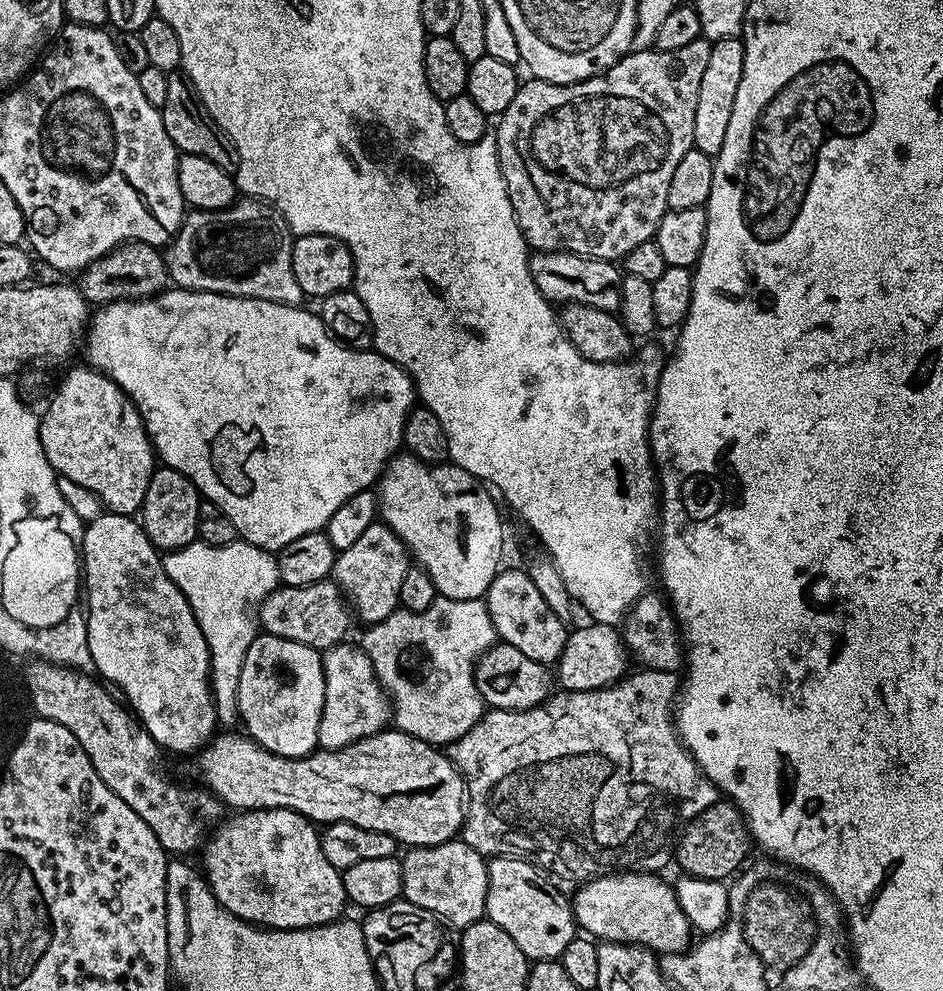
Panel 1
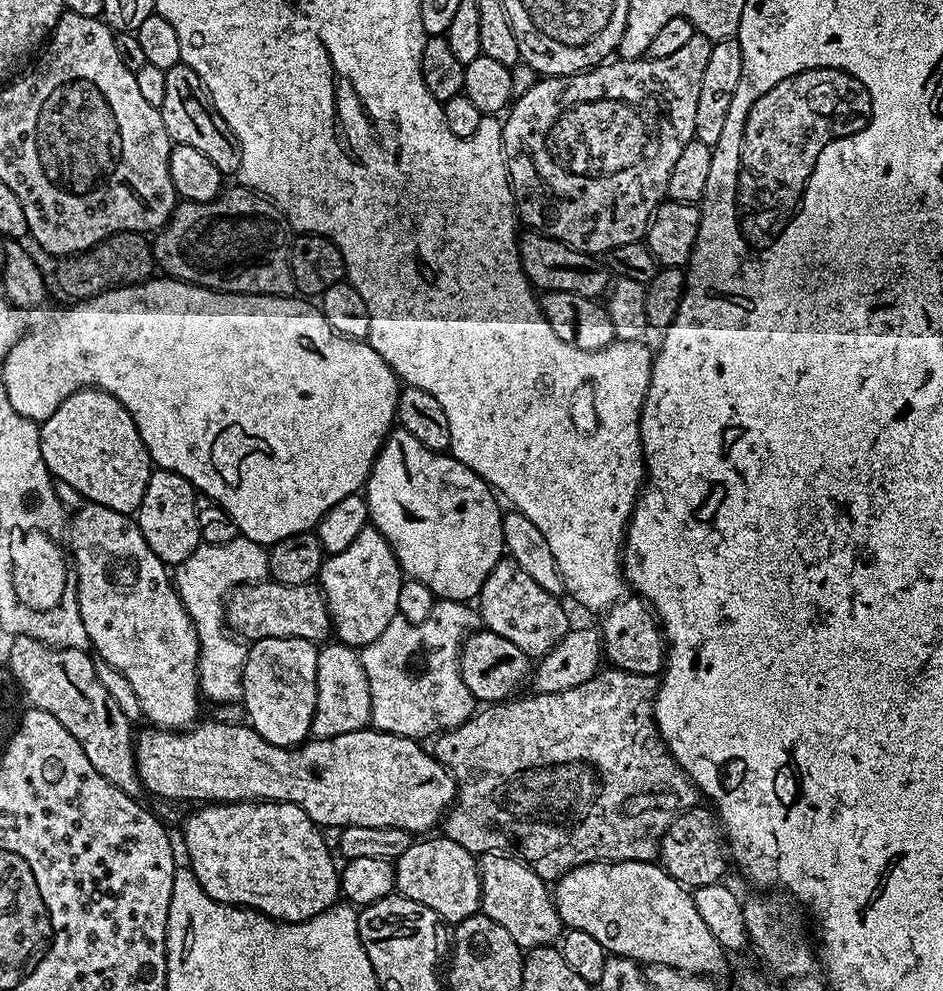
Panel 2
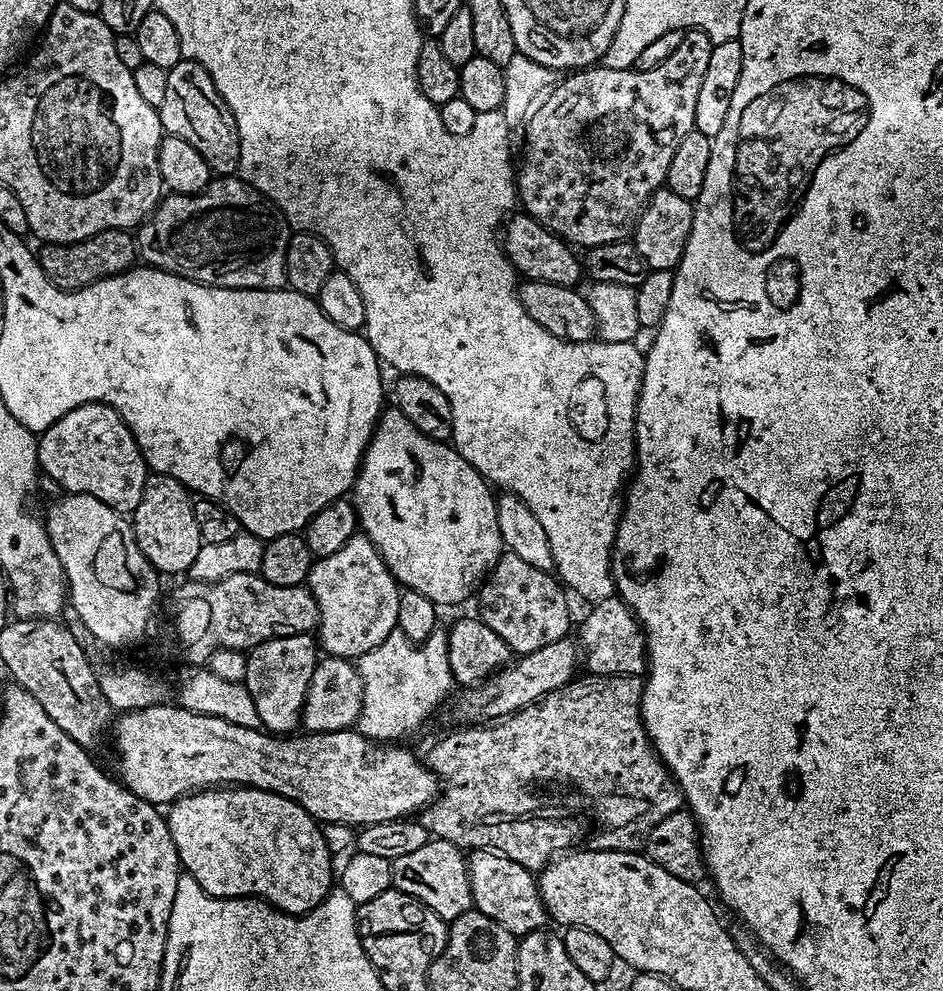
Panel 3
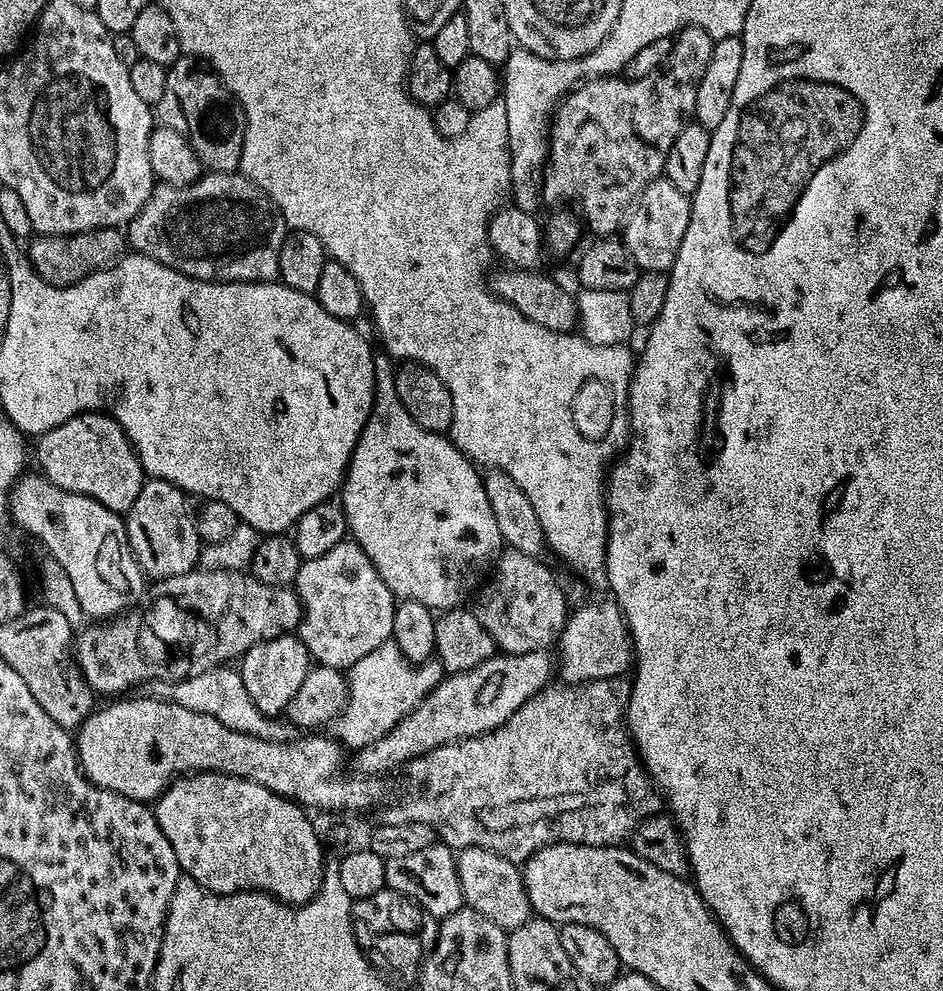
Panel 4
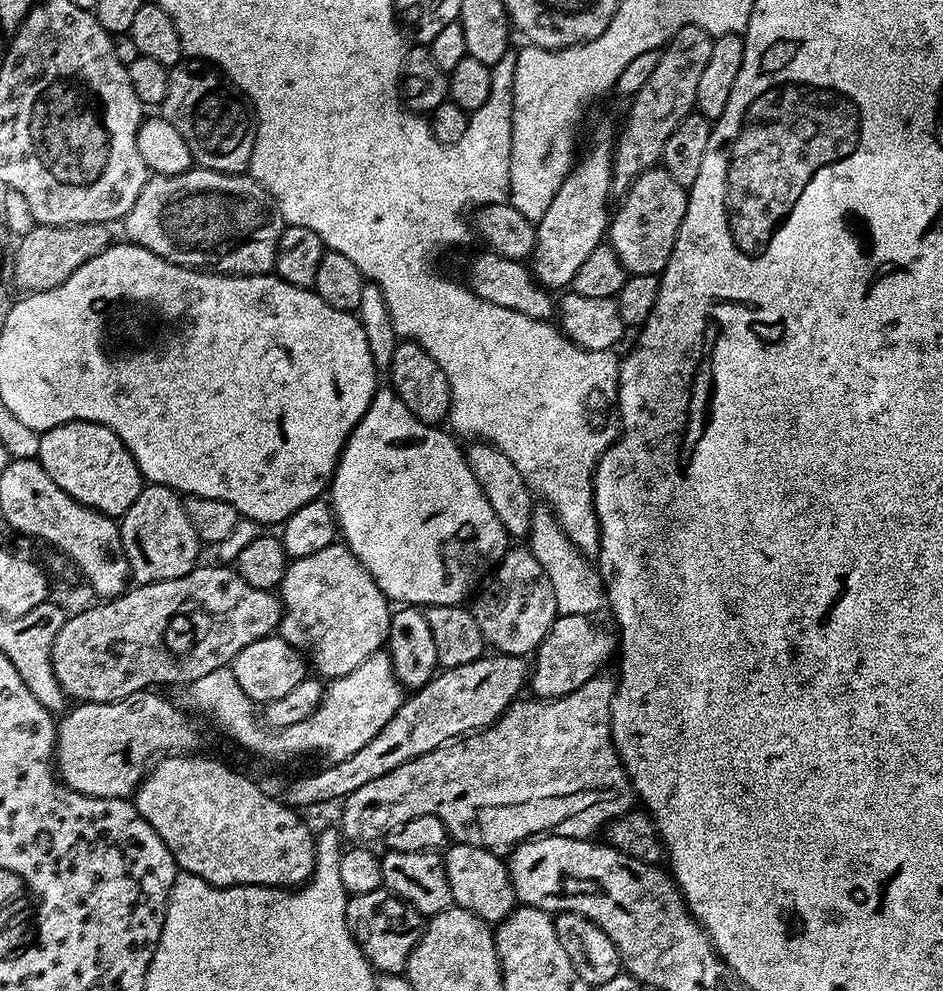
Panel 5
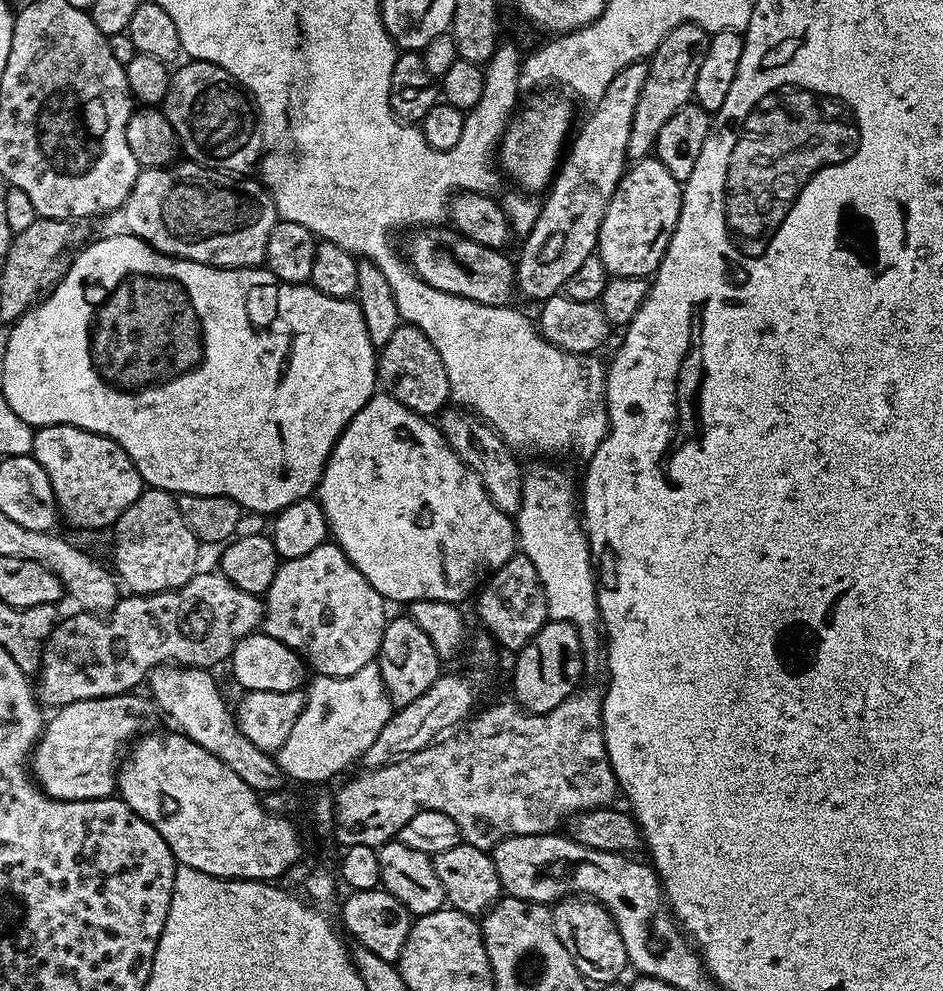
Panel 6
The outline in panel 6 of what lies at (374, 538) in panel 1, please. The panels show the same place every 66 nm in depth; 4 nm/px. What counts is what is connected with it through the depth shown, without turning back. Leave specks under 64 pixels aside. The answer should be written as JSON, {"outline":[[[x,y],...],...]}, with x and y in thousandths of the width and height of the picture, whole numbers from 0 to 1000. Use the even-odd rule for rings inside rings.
{"outline":[[[345,547],[320,563],[300,566],[291,579],[291,587],[286,587],[279,607],[280,641],[311,654],[332,679],[340,682],[380,680],[384,672],[396,669],[403,661],[403,649],[409,629],[409,606],[369,566],[367,559],[355,547]]]}

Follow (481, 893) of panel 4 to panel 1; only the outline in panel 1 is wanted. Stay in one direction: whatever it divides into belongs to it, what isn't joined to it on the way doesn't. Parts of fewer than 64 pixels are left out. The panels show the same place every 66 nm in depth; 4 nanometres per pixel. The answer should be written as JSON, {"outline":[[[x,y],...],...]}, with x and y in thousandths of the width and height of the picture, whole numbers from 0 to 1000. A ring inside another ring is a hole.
{"outline":[[[524,864],[517,868],[516,927],[532,934],[532,938],[545,947],[549,959],[564,971],[593,969],[600,955],[613,943],[607,908],[598,905],[584,890],[574,877],[555,866]]]}

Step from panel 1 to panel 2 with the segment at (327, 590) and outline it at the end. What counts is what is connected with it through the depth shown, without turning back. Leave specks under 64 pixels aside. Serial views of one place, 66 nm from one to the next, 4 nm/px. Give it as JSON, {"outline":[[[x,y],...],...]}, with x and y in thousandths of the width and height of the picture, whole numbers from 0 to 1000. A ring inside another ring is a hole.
{"outline":[[[292,587],[257,589],[253,593],[246,594],[241,602],[240,630],[251,643],[263,648],[278,644],[320,644],[344,648],[352,638],[348,608],[334,588],[316,591]]]}

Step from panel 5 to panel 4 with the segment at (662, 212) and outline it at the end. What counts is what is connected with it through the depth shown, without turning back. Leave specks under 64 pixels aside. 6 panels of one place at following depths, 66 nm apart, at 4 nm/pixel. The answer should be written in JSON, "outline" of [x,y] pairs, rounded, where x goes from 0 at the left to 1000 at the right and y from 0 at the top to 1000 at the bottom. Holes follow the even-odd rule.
{"outline":[[[697,180],[683,189],[660,227],[662,248],[680,272],[702,274],[712,271],[727,236],[733,215],[733,201],[708,182]]]}

